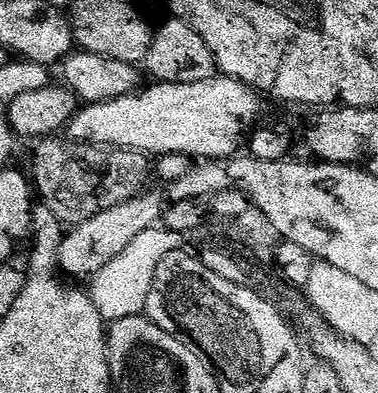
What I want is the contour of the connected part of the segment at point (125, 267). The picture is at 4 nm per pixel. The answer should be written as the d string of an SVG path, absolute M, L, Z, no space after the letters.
M160 224L149 226L143 232L139 232L139 236L135 236L135 240L131 240L131 244L127 244L127 248L123 248L123 252L119 252L119 256L107 260L107 264L103 264L103 268L99 268L99 272L93 275L88 283L87 293L93 299L95 308L99 308L102 318L112 320L144 311L147 292L151 292L151 280L155 280L155 268L159 268L159 260L163 260L163 256L167 256L167 252L175 249L173 238L175 238L174 231L167 230Z

